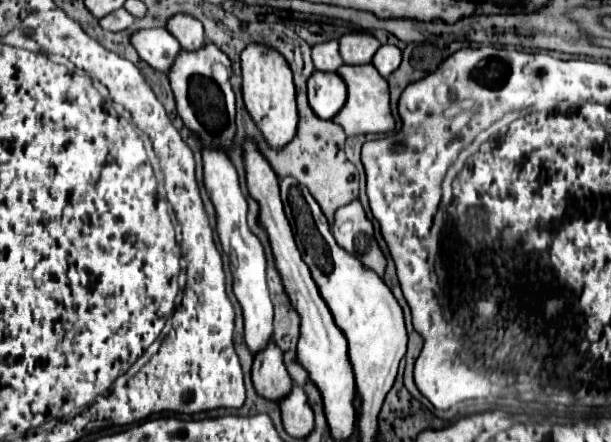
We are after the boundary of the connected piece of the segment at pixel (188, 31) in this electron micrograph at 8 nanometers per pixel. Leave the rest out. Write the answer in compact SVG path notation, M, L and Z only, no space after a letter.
M174 16L168 22L168 32L172 36L176 36L176 40L180 42L180 46L184 50L196 52L196 50L206 46L204 28L198 20L192 20L192 16Z

